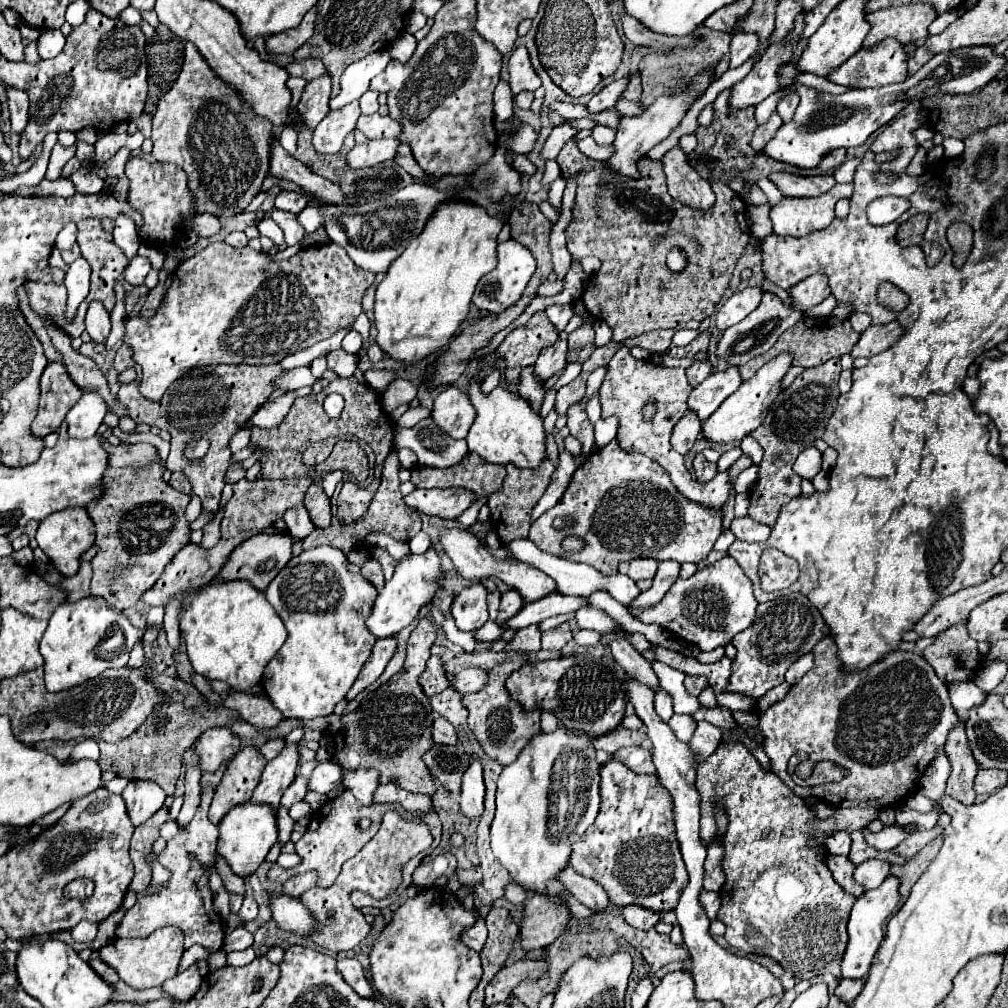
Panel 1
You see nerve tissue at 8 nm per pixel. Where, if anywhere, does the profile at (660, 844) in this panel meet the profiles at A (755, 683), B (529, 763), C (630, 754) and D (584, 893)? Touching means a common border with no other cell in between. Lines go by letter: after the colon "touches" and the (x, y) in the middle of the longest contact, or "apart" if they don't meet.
A: apart
B: touches (595, 817)
C: touches (631, 769)
D: touches (593, 880)

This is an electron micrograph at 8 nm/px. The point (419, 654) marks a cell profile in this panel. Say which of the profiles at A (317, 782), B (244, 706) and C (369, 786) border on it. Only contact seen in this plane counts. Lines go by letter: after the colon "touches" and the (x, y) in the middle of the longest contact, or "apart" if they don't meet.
A: touches (337, 763)
B: touches (274, 726)
C: touches (366, 767)

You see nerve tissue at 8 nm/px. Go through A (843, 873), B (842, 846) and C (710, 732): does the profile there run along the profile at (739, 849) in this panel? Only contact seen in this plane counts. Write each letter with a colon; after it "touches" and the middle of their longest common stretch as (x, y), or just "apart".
A: touches (836, 880)
B: touches (830, 834)
C: touches (712, 752)

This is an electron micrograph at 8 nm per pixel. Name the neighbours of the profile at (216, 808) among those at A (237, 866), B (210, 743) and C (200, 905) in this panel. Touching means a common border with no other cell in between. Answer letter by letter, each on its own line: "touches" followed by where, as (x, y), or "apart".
A: touches (231, 808)
B: touches (234, 756)
C: touches (208, 810)

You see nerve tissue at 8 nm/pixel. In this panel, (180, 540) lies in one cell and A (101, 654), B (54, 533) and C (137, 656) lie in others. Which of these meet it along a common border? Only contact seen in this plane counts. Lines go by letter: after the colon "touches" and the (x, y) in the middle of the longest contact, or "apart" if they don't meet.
A: touches (114, 606)
B: touches (93, 523)
C: apart

